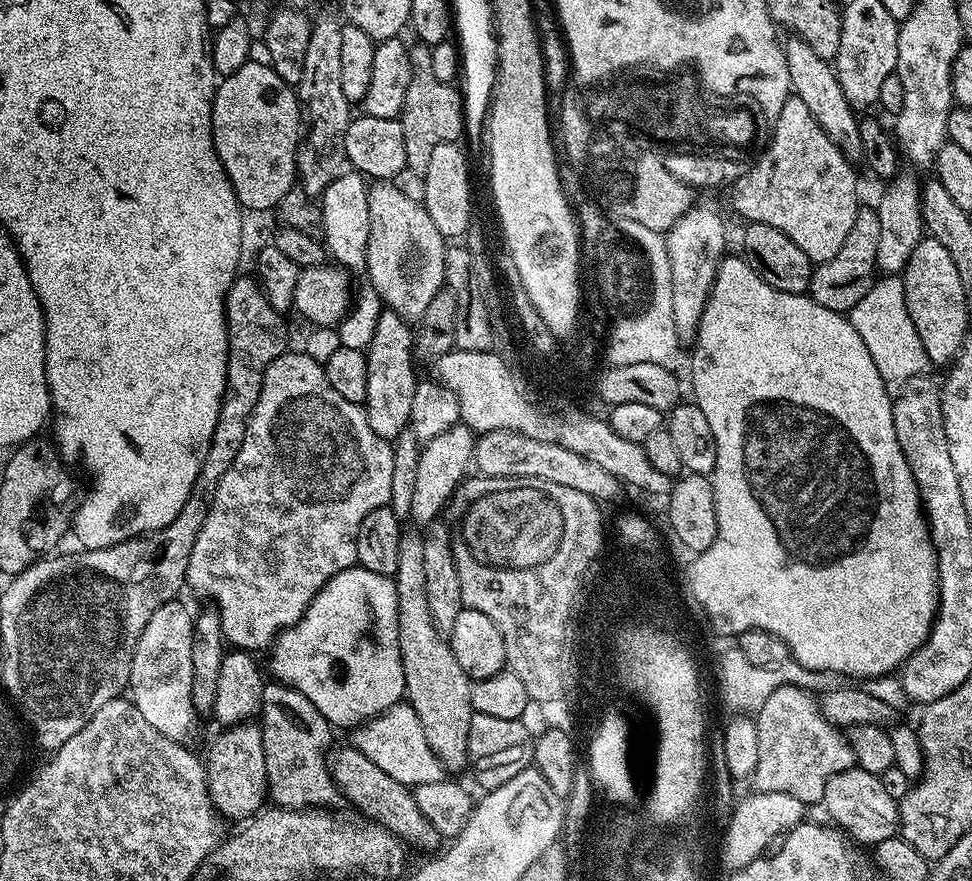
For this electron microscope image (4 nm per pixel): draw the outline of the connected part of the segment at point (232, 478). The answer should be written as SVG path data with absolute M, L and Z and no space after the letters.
M285 350L278 358L274 358L274 362L270 362L262 382L262 394L258 394L258 406L254 406L254 414L246 426L246 438L242 438L238 458L234 458L230 470L222 474L222 482L218 482L218 490L214 490L206 522L202 522L202 530L198 530L198 538L194 541L194 550L190 550L187 587L193 588L198 595L205 596L208 602L214 605L217 614L220 615L225 641L233 649L247 650L252 654L258 653L259 648L267 649L284 629L297 624L308 608L308 603L318 594L318 590L322 590L322 586L326 586L326 582L330 582L330 578L334 578L334 574L357 567L356 539L358 526L362 526L362 518L366 518L370 510L386 508L392 503L390 498L390 481L394 474L392 444L378 438L378 434L370 430L370 422L361 405L346 402L346 398L342 398L338 390L330 386L323 364L310 358L303 350L292 351Z

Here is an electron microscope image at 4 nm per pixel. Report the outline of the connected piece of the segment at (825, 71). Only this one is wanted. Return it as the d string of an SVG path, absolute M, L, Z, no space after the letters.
M789 35L787 39L783 41L783 46L786 54L786 70L790 70L792 92L798 98L802 98L802 102L806 102L810 114L814 114L814 122L822 126L830 142L834 142L834 146L842 150L848 161L863 161L862 140L859 137L860 120L850 102L846 102L846 96L842 94L842 86L836 77L835 67L818 54L814 54L814 50L810 50L807 42L800 37Z

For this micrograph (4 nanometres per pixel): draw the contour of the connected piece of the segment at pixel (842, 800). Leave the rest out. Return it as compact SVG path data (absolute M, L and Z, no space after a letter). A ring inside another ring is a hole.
M858 766L846 768L834 774L826 782L822 808L828 811L827 819L853 841L871 845L897 835L900 827L900 805L882 787L880 777ZM832 819L832 820L831 820ZM856 839L856 840L855 840Z

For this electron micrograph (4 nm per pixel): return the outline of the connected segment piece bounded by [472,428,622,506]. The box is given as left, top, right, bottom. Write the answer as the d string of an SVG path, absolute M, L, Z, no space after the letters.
M505 428L475 437L472 463L475 471L482 476L542 478L546 482L558 482L558 486L570 486L570 490L582 490L582 494L604 506L614 503L622 489L621 480L614 478L610 470L602 470L598 462L582 458L582 454L574 454L574 450L566 450L566 446L561 444L542 442L538 438L523 436L521 432L511 432Z

